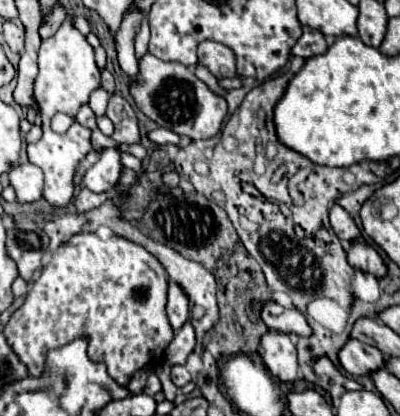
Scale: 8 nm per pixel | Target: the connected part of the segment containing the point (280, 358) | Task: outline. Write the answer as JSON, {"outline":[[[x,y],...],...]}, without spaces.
{"outline":[[[269,330],[261,338],[263,362],[269,372],[281,382],[295,382],[297,378],[297,348],[289,334]]]}

